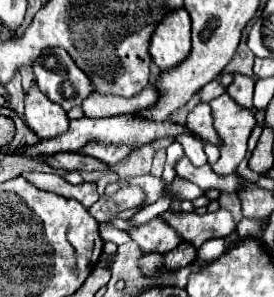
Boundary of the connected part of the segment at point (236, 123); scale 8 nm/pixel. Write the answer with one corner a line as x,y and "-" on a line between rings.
227,93
213,99
209,105
213,113
213,127
223,139
221,157
211,165
211,169
217,175
229,175
247,153
247,141
255,127
255,117
251,111
241,109

